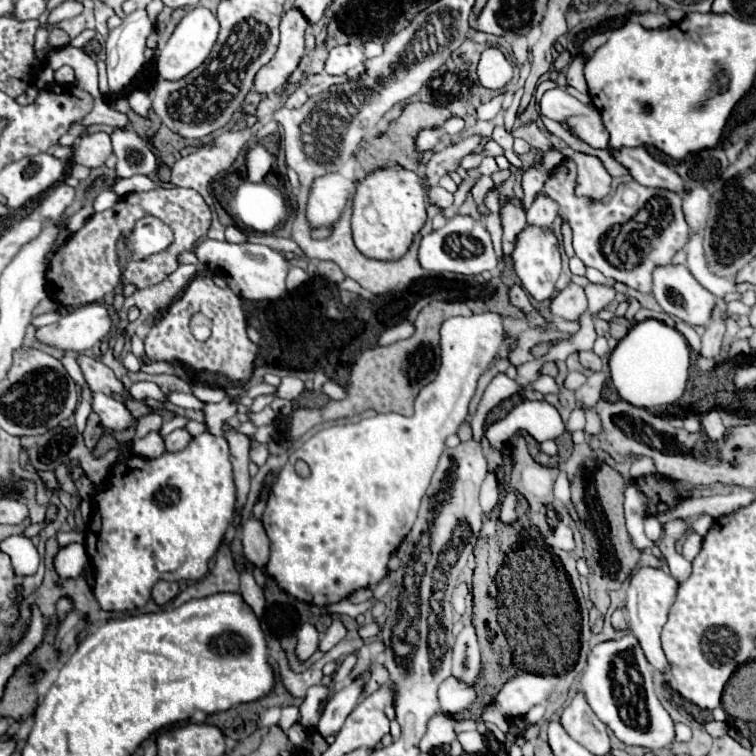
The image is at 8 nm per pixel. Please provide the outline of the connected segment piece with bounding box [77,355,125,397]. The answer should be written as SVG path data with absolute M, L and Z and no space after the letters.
M79 355L77 361L91 391L99 391L105 395L115 395L115 397L121 397L125 393L123 383L115 377L115 373L107 365L103 365L101 361L95 361L89 355Z

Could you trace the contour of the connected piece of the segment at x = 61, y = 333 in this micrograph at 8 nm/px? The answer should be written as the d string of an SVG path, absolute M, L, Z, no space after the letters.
M103 303L81 305L57 323L39 327L35 339L63 353L87 353L111 331L111 315Z

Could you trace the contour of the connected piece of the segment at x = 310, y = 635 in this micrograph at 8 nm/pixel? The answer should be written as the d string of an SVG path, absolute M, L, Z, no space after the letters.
M301 625L297 631L297 645L295 645L295 657L299 661L307 661L315 651L319 649L319 633L313 625Z

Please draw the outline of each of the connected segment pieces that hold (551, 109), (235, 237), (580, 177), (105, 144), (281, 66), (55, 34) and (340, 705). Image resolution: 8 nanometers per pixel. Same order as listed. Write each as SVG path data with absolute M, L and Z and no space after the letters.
M551 89L539 101L541 115L559 121L571 129L579 139L591 147L609 149L609 135L603 127L601 115L593 105L585 105L579 99L571 97L565 89Z
M229 225L229 227L225 229L225 239L227 239L229 243L243 243L243 241L247 241L247 235L245 235L237 225Z
M563 147L561 151L565 153L567 159L575 159L575 165L577 165L575 195L587 197L591 201L599 201L611 193L611 181L613 179L607 173L607 169L599 157L575 151L571 147Z
M89 133L83 135L75 145L59 147L51 153L65 163L81 163L89 169L97 169L105 163L105 159L113 153L113 149L107 133Z
M291 7L281 17L281 43L271 63L259 69L255 77L255 91L273 93L285 85L289 75L297 69L305 51L305 31L309 27L309 19L297 9Z
M51 29L51 33L49 33L49 47L51 47L51 49L61 49L61 47L65 47L69 41L71 41L71 39L69 39L69 35L67 35L65 31L61 31L61 29Z
M355 677L355 679L349 679L347 685L331 697L331 701L327 703L325 713L321 715L321 721L317 725L317 731L323 737L329 737L329 735L337 735L339 733L339 729L345 723L347 715L361 701L363 689L365 689L365 677Z

